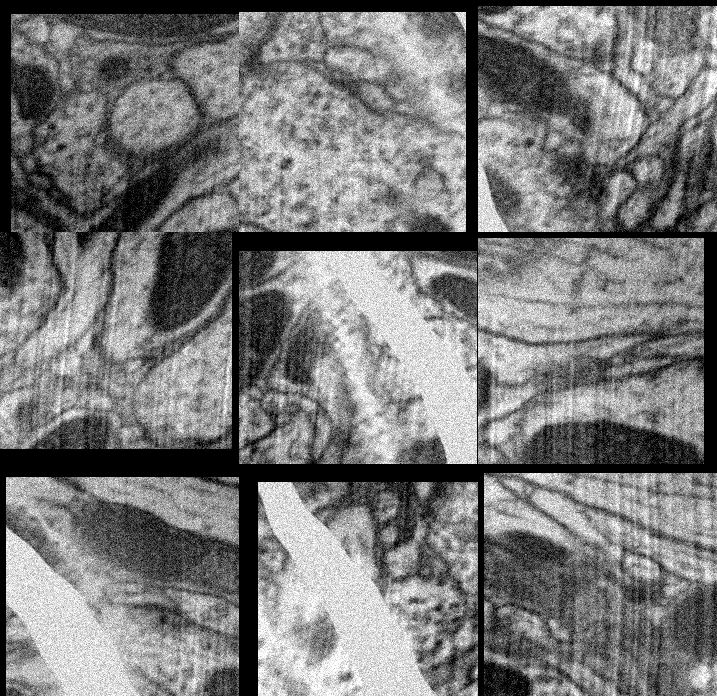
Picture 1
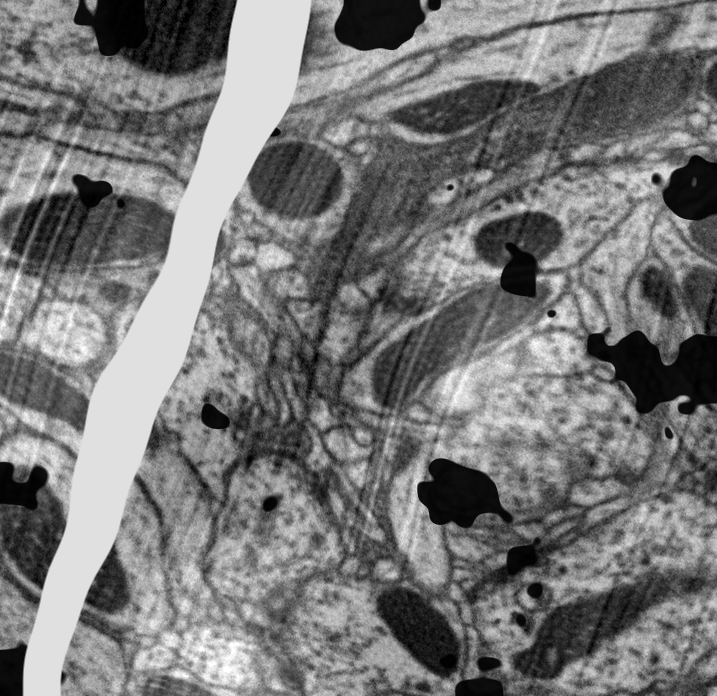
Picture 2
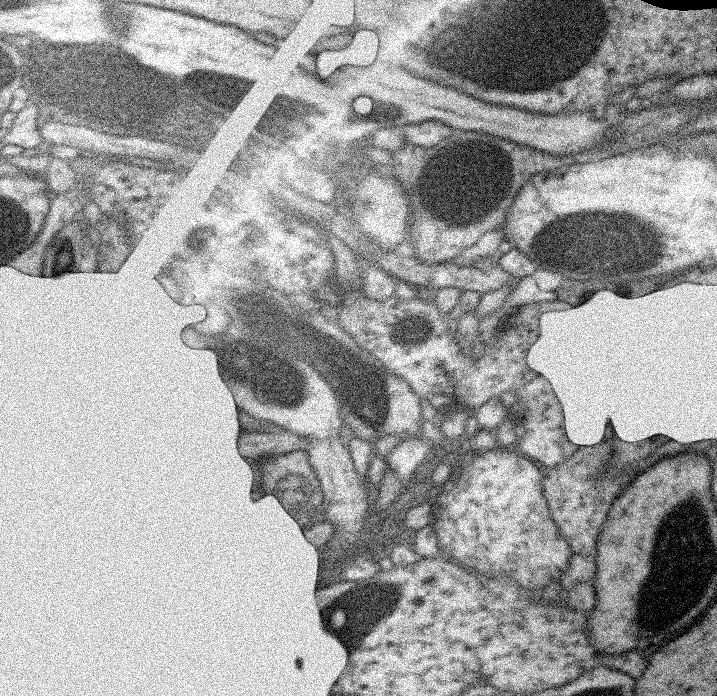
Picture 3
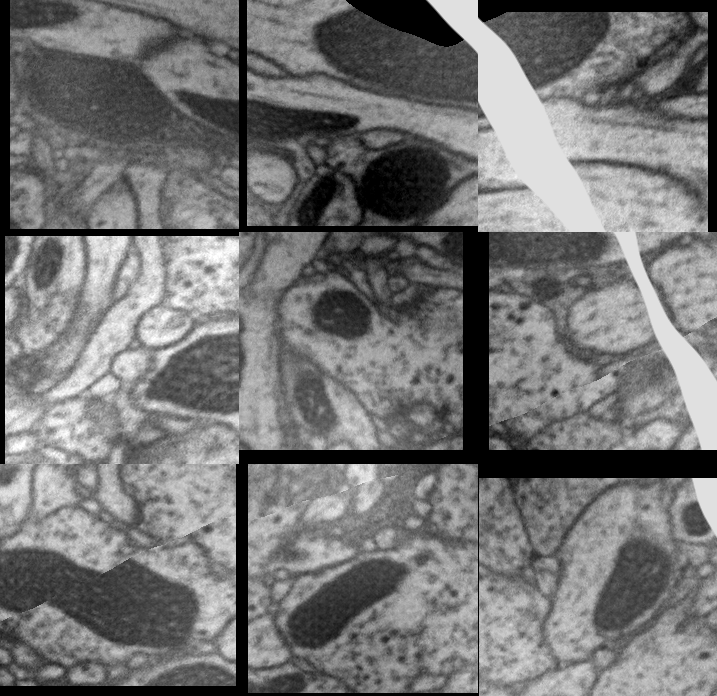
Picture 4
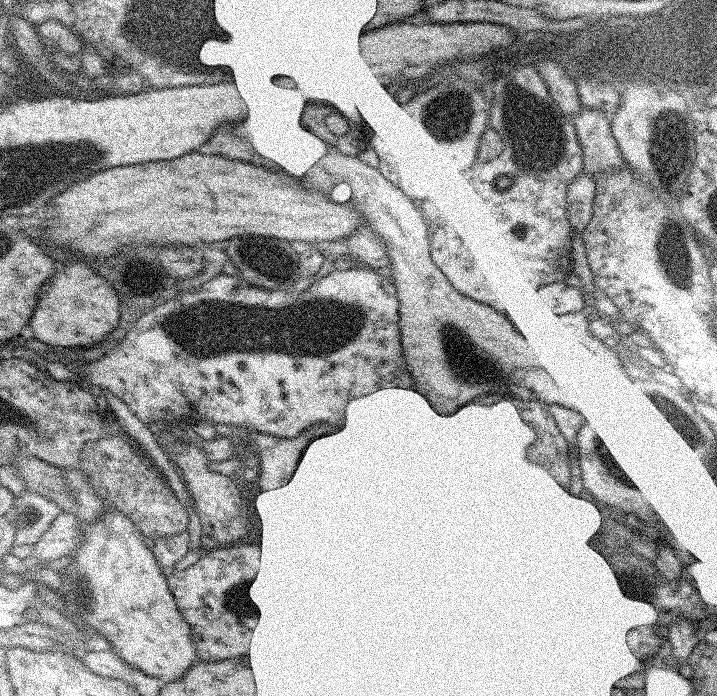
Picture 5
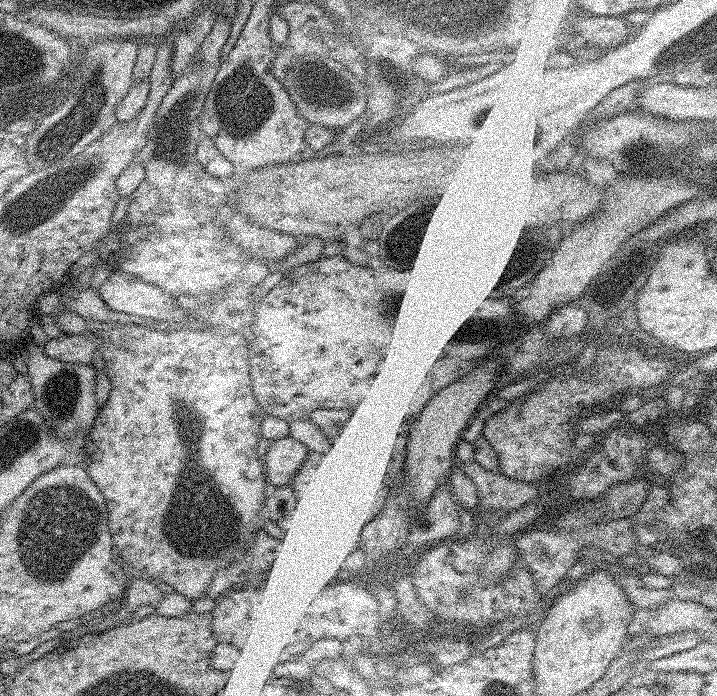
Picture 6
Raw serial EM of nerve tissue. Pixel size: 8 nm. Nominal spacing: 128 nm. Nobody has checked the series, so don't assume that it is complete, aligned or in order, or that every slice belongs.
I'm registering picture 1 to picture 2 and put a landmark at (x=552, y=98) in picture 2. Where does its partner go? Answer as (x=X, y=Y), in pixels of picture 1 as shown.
(x=207, y=549)

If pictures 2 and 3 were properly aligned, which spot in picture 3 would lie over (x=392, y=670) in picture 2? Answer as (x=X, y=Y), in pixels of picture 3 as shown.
(x=373, y=670)

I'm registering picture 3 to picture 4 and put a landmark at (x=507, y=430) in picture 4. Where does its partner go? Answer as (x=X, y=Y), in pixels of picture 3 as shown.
(x=523, y=445)

